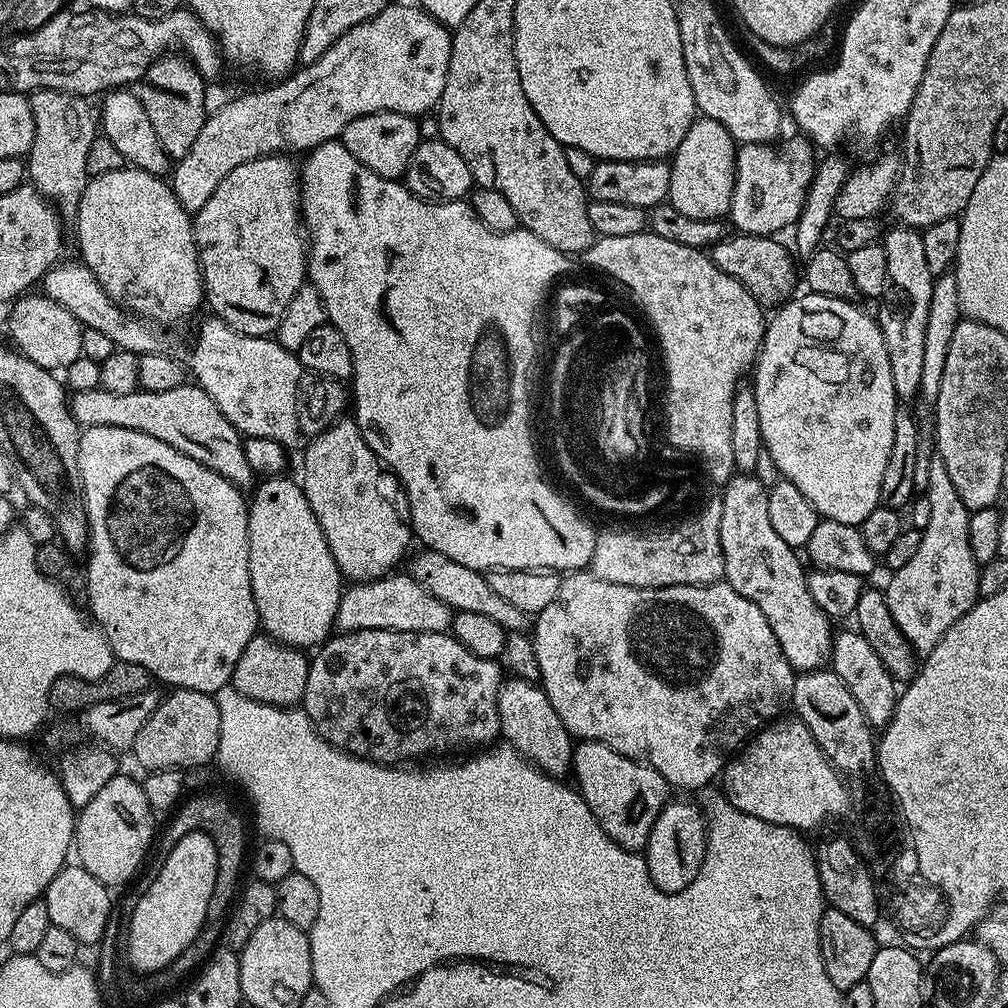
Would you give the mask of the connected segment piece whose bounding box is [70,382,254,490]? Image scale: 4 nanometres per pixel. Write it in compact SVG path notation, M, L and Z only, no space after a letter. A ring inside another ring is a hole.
M185 382L174 386L174 390L137 390L130 394L110 394L102 387L82 390L71 393L70 407L81 429L109 424L150 434L150 438L158 438L182 454L202 462L210 470L222 474L222 478L237 488L248 490L253 487L254 473L250 470L250 462L246 462L241 433L225 418L222 410L218 410L214 398L210 398L210 394L195 383Z

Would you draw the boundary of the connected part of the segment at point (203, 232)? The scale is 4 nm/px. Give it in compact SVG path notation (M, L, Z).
M284 154L259 156L242 166L234 166L206 198L206 206L194 213L192 229L196 252L200 255L200 277L204 279L204 299L211 315L225 320L241 336L271 337L280 325L290 298L306 283L308 257L300 210L300 173Z

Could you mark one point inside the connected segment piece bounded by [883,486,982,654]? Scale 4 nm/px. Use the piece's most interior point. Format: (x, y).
(942, 581)

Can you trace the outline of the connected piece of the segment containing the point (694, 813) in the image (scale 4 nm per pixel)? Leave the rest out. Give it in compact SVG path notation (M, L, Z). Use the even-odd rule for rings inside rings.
M675 800L665 804L658 814L646 849L650 878L663 892L680 892L698 878L708 845L708 826L702 808L700 812L699 806L688 800Z

